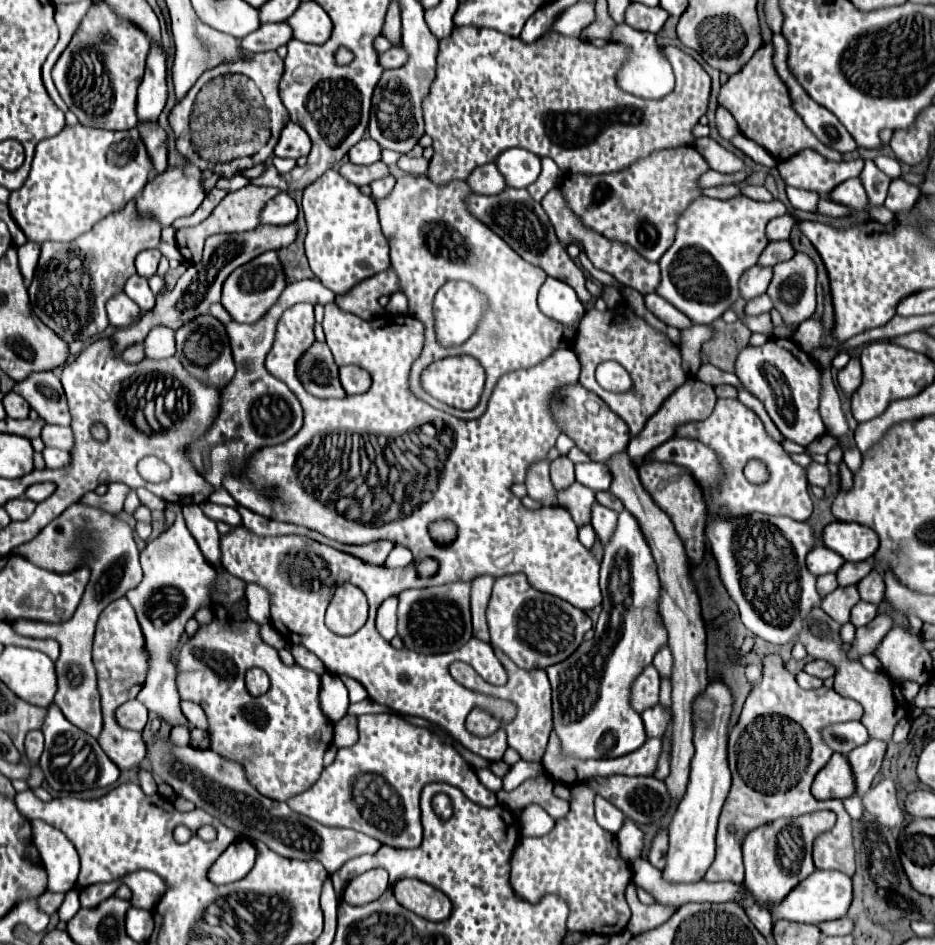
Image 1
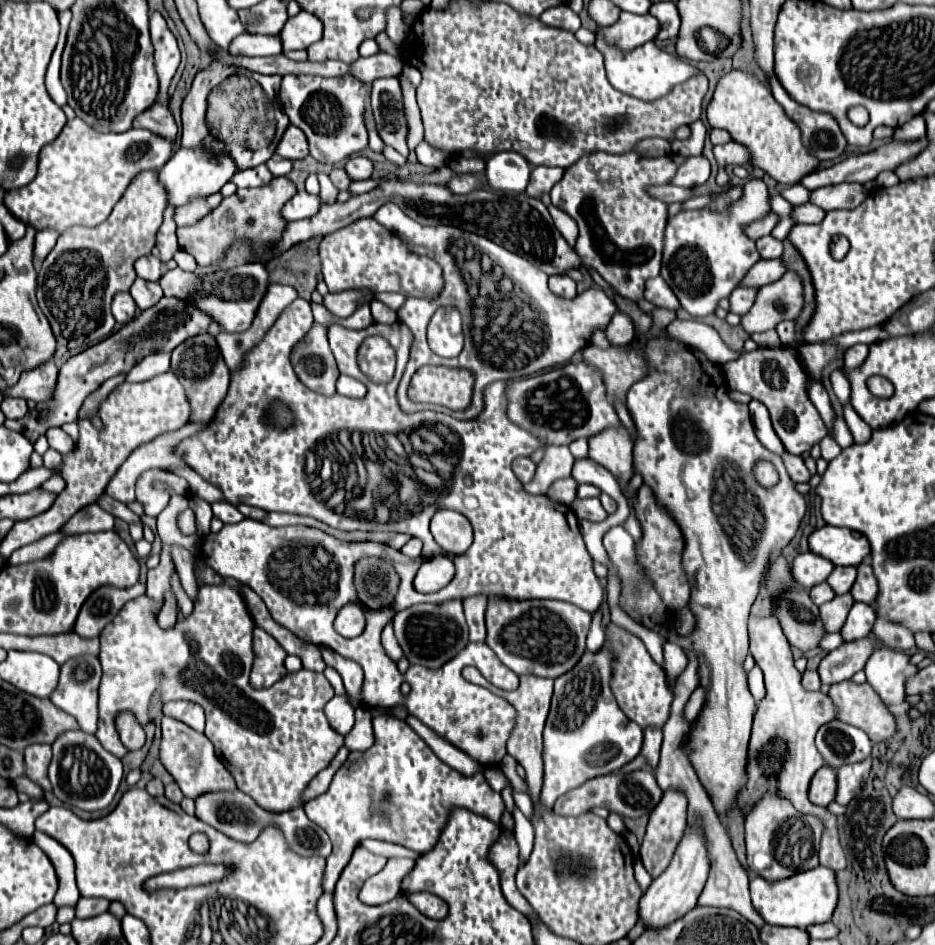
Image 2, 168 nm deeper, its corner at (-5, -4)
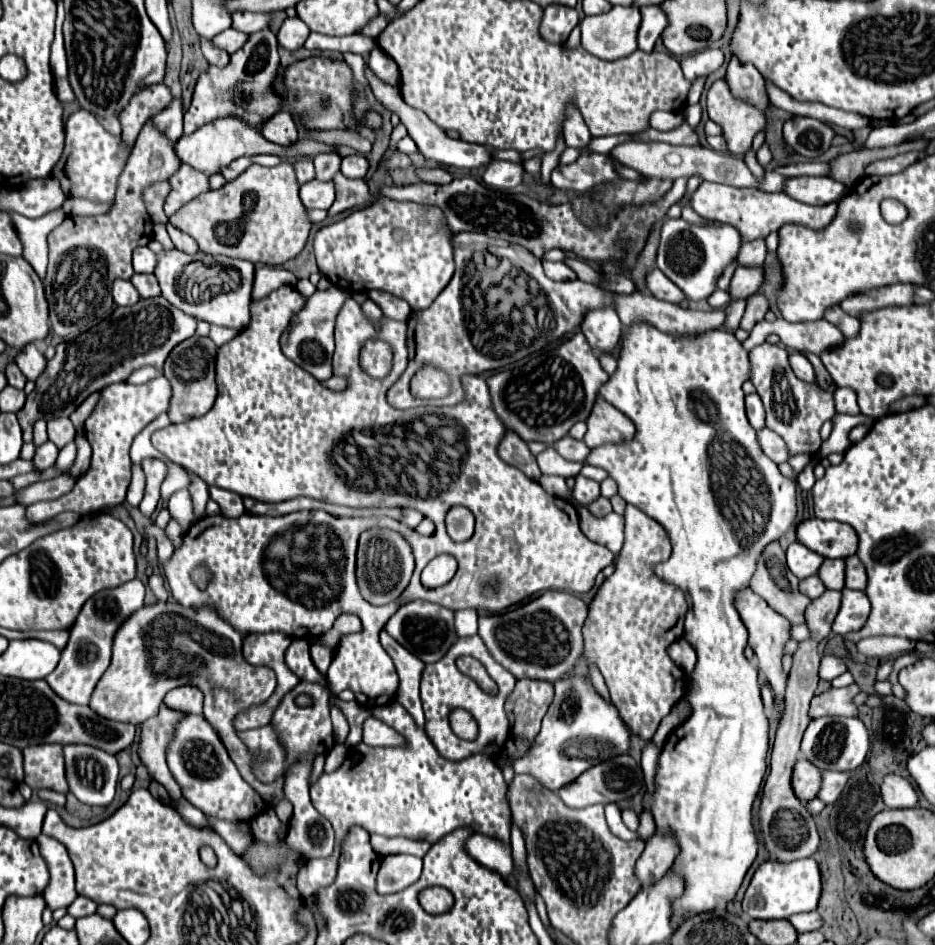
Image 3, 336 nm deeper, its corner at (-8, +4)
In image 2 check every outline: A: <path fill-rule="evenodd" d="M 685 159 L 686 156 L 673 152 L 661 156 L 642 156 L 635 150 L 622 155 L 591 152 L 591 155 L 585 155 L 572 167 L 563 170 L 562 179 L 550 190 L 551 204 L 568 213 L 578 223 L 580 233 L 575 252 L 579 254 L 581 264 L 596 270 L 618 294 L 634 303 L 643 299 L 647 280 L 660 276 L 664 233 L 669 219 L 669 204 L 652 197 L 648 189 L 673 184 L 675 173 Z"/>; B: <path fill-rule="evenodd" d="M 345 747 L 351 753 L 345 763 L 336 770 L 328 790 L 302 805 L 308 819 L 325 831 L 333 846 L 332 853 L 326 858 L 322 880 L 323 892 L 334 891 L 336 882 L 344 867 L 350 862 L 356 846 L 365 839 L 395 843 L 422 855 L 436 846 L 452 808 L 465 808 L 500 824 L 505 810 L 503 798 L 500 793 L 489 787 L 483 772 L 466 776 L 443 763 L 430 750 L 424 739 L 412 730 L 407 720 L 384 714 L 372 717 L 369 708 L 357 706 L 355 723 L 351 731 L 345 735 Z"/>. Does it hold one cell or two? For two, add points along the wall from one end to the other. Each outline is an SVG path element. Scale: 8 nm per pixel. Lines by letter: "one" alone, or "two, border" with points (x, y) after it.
A: one
B: two, border (373, 717), (371, 719), (373, 742), (367, 749), (351, 752)

